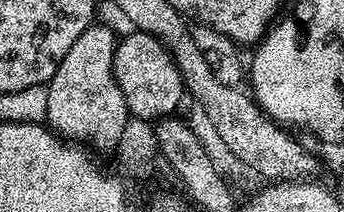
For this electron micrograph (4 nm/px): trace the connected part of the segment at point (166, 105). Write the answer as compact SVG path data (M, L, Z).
M130 32L118 39L113 56L113 72L127 101L127 112L132 119L158 120L176 113L179 101L185 98L185 87L177 64L163 43L152 34Z

